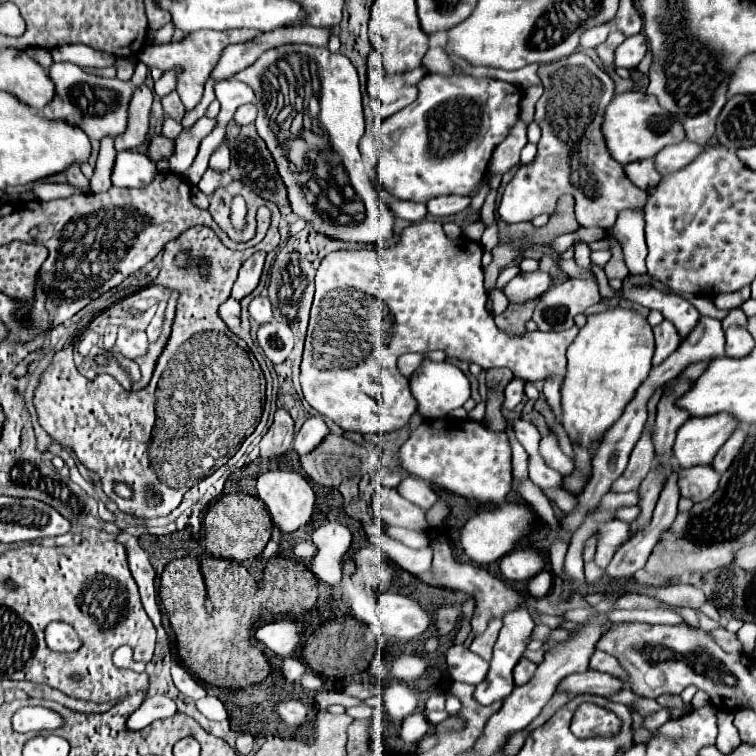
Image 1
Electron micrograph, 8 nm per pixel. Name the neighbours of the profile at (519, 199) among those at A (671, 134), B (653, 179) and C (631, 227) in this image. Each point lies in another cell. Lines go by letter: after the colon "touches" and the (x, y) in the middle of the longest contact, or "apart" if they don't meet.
A: touches (604, 136)
B: touches (631, 180)
C: touches (622, 210)

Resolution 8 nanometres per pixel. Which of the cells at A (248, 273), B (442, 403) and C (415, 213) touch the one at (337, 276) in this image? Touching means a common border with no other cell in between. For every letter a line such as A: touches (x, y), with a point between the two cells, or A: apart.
A: apart
B: touches (412, 395)
C: touches (419, 220)

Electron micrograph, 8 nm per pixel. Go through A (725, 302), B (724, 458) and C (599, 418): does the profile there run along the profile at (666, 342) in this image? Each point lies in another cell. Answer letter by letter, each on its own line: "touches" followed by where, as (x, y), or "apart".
A: apart
B: apart
C: touches (654, 346)

